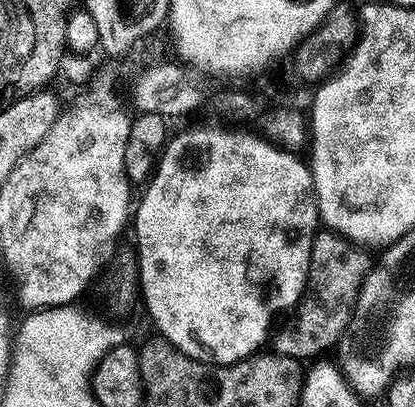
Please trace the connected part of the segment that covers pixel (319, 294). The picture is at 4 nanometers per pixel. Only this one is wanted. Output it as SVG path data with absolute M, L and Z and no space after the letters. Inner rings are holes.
M318 230L313 237L305 291L295 308L297 320L272 336L271 347L273 343L272 350L276 354L313 361L340 344L341 336L348 331L349 323L353 320L353 307L357 304L361 287L371 270L371 258L369 259L368 254L370 252L364 246L353 243L335 231Z

